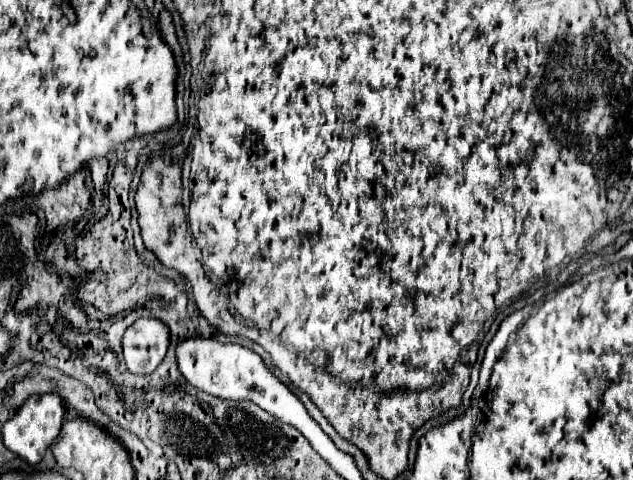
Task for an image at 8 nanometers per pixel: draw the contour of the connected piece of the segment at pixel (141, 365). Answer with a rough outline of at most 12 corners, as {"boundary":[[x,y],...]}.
{"boundary":[[136,320],[122,338],[132,374],[152,374],[166,356],[170,328]]}

